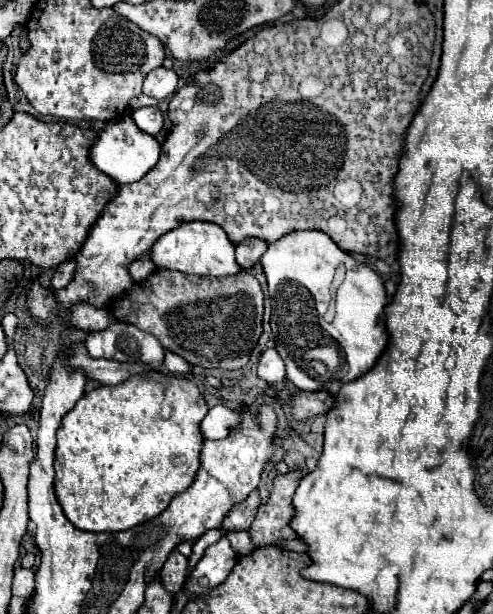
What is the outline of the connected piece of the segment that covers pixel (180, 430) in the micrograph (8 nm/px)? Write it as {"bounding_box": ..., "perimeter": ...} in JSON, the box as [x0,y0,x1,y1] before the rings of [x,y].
{"bounding_box":[54,371,208,531],"perimeter":[[[154,371],[150,375],[134,375],[132,379],[126,379],[124,383],[118,385],[100,385],[96,389],[92,389],[90,393],[86,393],[76,405],[74,409],[62,419],[62,425],[56,433],[58,437],[58,445],[56,445],[56,461],[54,461],[54,471],[56,471],[56,479],[54,479],[54,489],[56,489],[56,497],[60,507],[64,509],[64,515],[70,519],[70,523],[82,531],[126,531],[132,529],[144,521],[150,521],[154,517],[158,517],[168,503],[172,501],[172,497],[180,495],[182,491],[186,491],[196,477],[196,471],[200,469],[200,447],[204,443],[204,435],[200,429],[202,419],[208,413],[208,403],[202,397],[198,385],[186,377],[180,375],[172,375],[172,373],[162,373],[162,371]]]}

